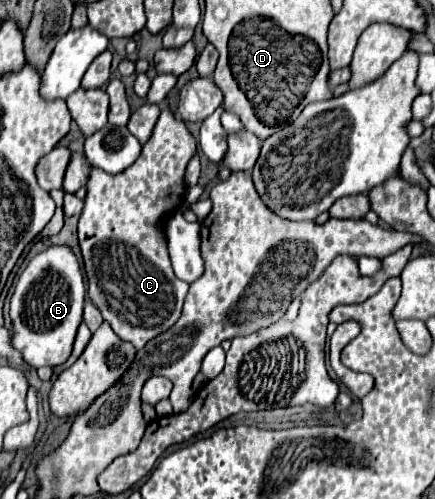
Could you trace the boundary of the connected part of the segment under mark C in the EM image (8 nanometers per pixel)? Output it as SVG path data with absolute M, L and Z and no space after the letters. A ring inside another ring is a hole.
M164 103L162 113L154 125L152 137L142 147L140 157L128 169L124 169L124 173L112 177L102 169L90 167L90 179L86 185L88 195L84 199L84 209L78 221L78 239L80 239L80 249L88 275L88 295L94 301L94 305L100 309L104 321L112 325L114 333L120 339L130 341L136 349L142 349L150 339L170 329L182 313L188 285L174 275L166 249L166 237L156 229L156 223L166 215L172 215L176 207L184 201L186 185L182 179L184 179L186 165L194 155L196 155L194 135L186 129L184 121L180 121L172 113L170 105Z

